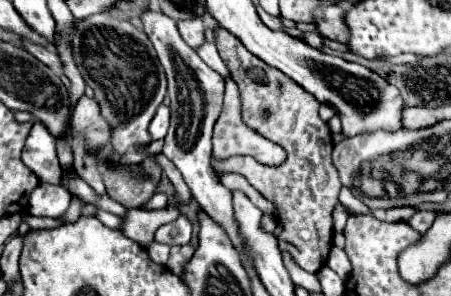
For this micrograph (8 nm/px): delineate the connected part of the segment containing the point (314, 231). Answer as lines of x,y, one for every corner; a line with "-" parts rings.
217,28
215,44
243,96
245,122
251,128
257,128
257,132
261,132
269,140
283,146
287,150
287,160
277,168
269,168
265,164
259,164
251,156
233,156
225,164
217,164
217,160
213,160
213,168
217,168
217,172
231,170
243,174
255,190
271,200
279,210
277,220
283,226
283,232
277,238
279,248
287,250
303,270
317,272
325,264
325,258
333,244
331,212
337,204
341,188
339,172
331,162
331,130
319,118
321,104
281,70
253,56
231,32

